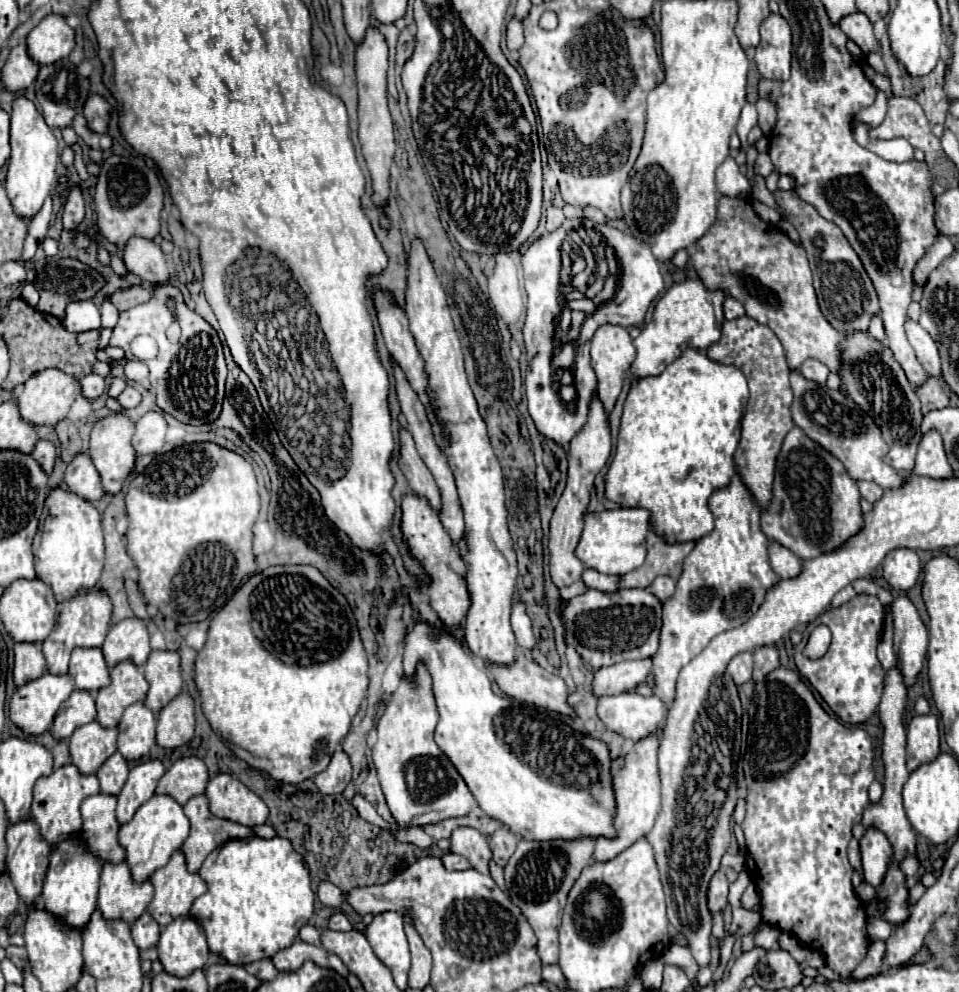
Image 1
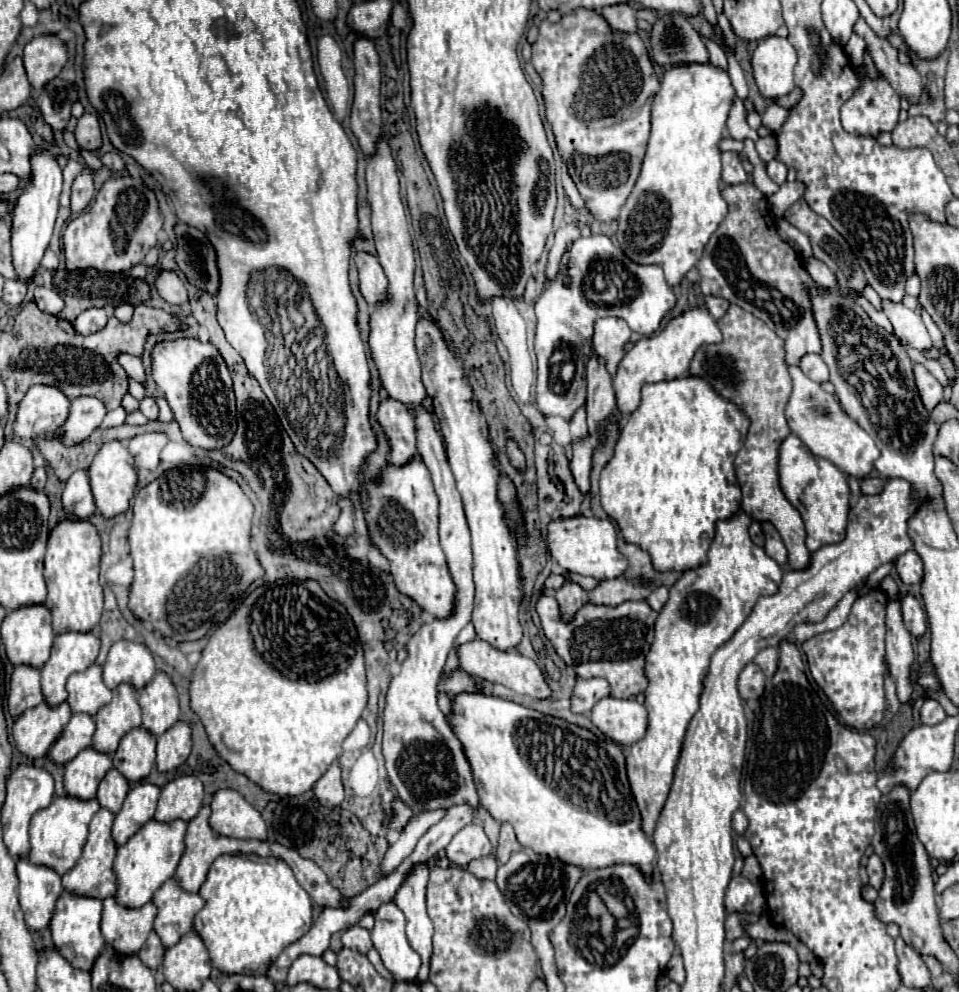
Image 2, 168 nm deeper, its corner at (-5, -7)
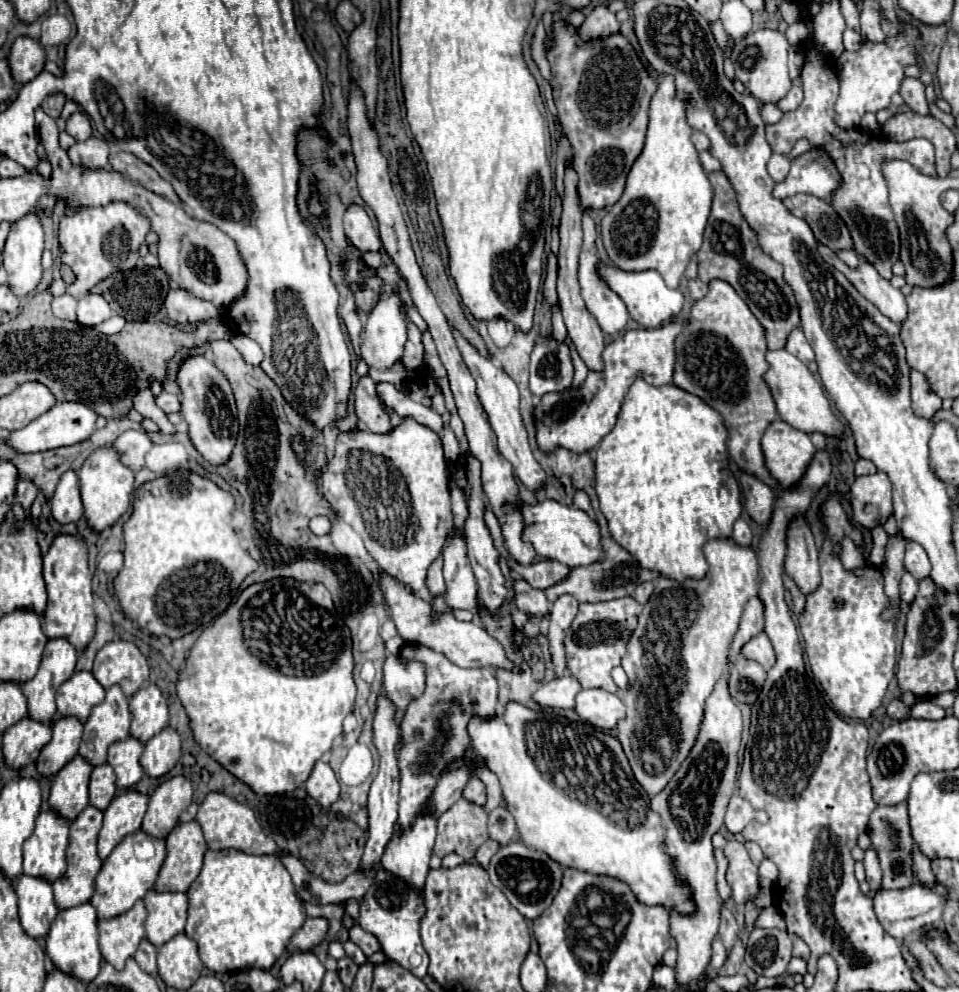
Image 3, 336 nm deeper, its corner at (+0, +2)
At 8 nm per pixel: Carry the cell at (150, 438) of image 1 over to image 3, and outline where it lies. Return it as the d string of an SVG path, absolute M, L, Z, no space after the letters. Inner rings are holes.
M127 430L113 442L113 448L119 454L119 460L133 472L145 466L145 454L151 450L151 446L153 444L147 432L137 432L137 430Z

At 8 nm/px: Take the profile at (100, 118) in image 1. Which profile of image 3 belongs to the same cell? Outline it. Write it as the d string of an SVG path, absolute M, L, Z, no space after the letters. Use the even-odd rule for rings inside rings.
M75 112L71 114L71 118L67 120L67 134L73 136L75 140L87 140L91 136L91 120L87 114L83 112Z

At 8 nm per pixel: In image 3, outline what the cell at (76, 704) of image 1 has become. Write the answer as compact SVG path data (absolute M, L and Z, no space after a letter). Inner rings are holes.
M59 718L57 722L53 722L51 732L51 742L41 750L35 762L41 776L57 774L67 762L77 756L83 724L77 718Z

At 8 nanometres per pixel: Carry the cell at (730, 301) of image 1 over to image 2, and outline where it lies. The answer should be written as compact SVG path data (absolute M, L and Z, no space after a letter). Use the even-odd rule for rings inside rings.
M706 297L706 309L710 311L710 315L714 319L722 319L728 311L730 303L726 299L720 299L720 297Z

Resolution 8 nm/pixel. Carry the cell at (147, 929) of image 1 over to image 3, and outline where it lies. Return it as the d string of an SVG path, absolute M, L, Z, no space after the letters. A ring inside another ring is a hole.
M147 938L139 944L139 950L135 952L133 958L141 966L141 970L145 970L151 976L157 974L157 948Z

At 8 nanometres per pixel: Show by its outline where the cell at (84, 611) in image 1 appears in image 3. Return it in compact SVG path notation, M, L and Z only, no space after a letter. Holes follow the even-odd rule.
M59 638L47 642L37 674L33 676L33 680L23 684L23 692L29 704L29 718L47 726L55 720L57 688L73 676L75 662L77 650L67 640Z

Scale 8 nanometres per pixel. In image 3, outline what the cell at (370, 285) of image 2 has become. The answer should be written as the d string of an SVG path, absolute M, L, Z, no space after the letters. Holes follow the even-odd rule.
M349 204L343 214L343 228L345 236L351 244L355 244L361 252L367 250L381 250L381 238L377 230L371 224L371 218L367 216L365 208L359 204Z

